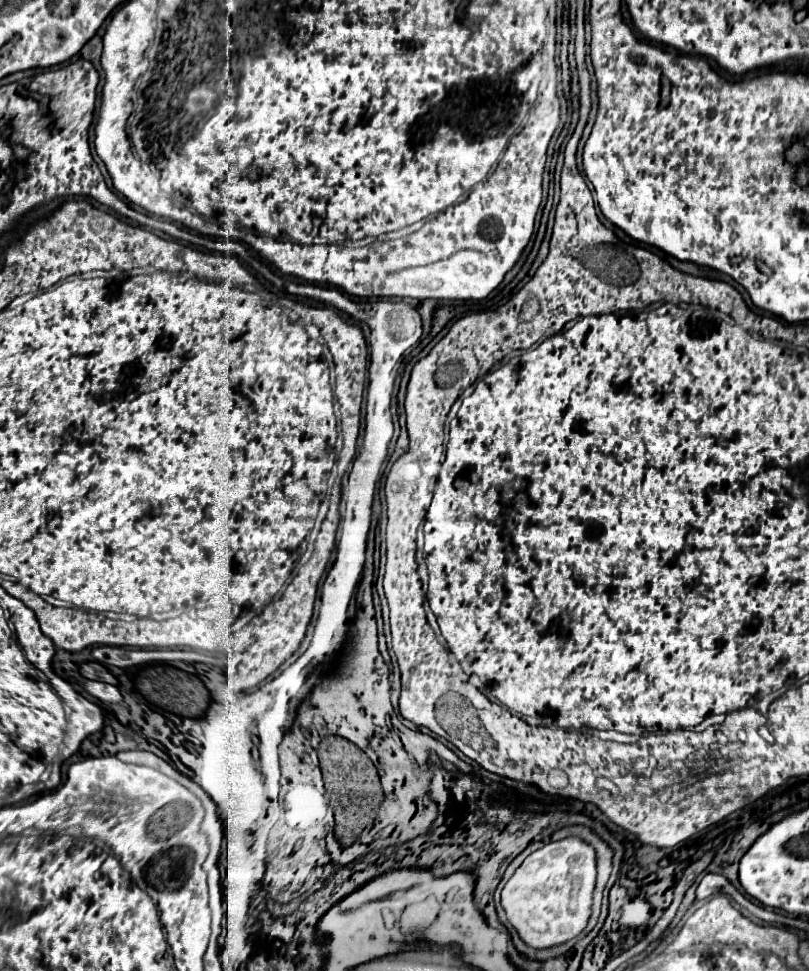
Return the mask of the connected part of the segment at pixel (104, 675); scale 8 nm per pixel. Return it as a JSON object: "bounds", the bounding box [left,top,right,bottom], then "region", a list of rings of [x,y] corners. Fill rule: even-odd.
{"bounds":[80,661,118,685],"region":[[[90,661],[90,663],[82,663],[80,665],[80,675],[84,679],[92,679],[92,681],[102,681],[102,683],[110,683],[110,685],[118,685],[118,679],[108,673],[108,669],[96,661]]]}

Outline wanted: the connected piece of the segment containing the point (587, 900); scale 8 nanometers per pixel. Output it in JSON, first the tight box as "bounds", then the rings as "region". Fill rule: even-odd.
{"bounds":[502,837,596,949],"region":[[[578,837],[548,843],[524,859],[502,889],[502,907],[520,939],[534,949],[548,949],[578,937],[592,915],[596,853]]]}

